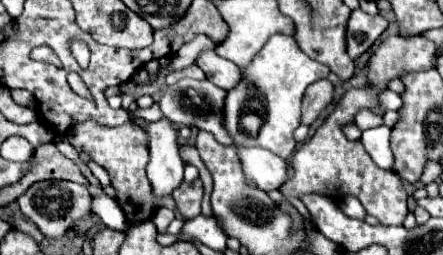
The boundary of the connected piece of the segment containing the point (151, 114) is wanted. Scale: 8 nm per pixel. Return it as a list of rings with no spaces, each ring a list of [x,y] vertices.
[[[152,104],[152,106],[150,106],[150,108],[146,108],[146,110],[138,108],[134,114],[136,114],[138,118],[148,120],[148,122],[154,122],[154,120],[160,120],[160,118],[162,118],[162,110],[160,110],[160,106],[158,106],[158,104]]]

